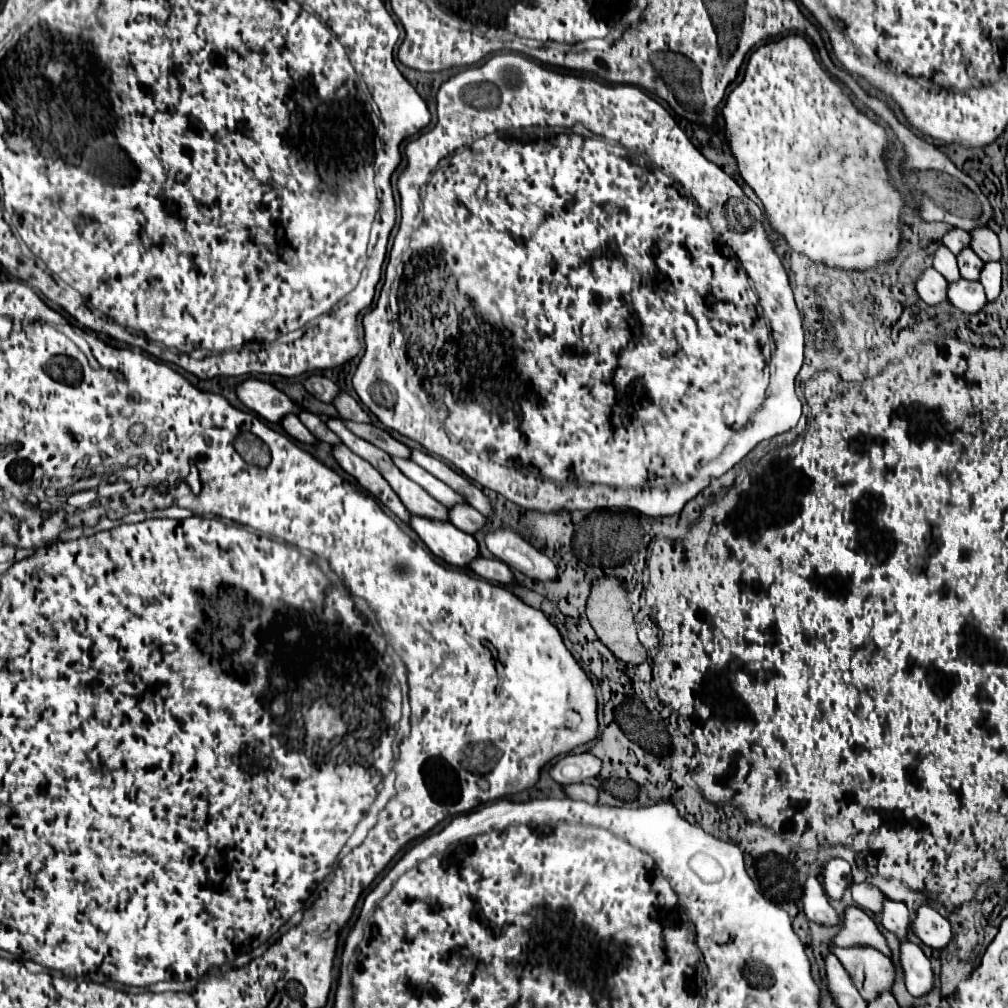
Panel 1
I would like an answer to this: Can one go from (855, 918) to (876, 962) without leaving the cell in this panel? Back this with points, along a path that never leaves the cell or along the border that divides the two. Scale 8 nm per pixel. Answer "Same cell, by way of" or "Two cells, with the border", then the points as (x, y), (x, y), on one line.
Two cells, with the border (835, 946), (845, 948), (873, 947), (876, 948), (876, 951), (881, 951), (886, 957), (890, 958)

